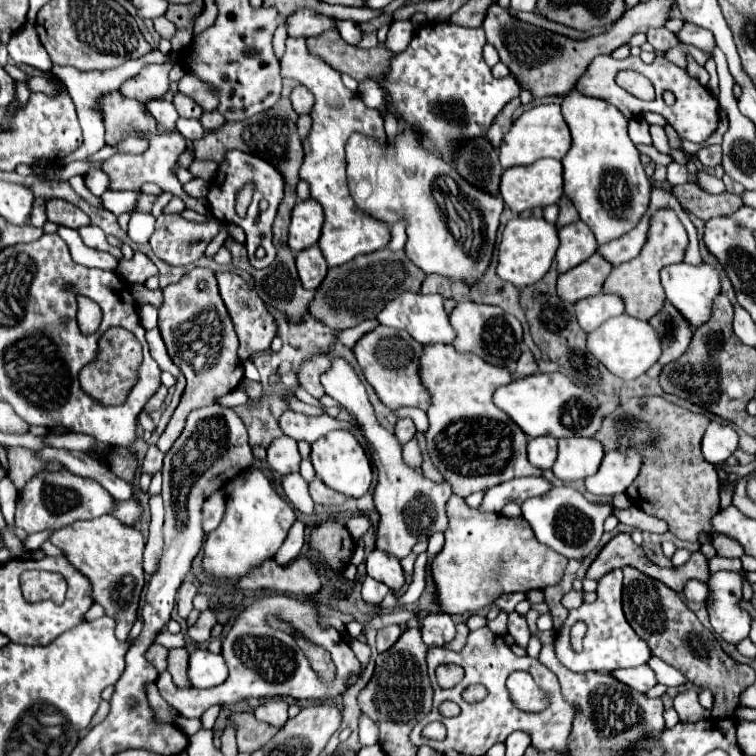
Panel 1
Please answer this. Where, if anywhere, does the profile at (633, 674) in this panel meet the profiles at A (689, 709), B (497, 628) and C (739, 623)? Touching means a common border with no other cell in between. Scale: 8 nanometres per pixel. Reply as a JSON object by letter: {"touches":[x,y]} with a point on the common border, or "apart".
{"A":"apart","B":"apart","C":"apart"}

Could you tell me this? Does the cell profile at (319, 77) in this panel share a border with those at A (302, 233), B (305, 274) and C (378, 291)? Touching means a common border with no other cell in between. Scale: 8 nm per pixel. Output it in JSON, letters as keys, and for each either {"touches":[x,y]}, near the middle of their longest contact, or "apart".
{"A":{"touches":[323,216]},"B":{"touches":[322,254]},"C":{"touches":[356,256]}}

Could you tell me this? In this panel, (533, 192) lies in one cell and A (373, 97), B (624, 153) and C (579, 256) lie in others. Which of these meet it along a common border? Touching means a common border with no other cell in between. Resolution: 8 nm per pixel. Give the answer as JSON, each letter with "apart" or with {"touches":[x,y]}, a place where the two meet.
{"A":"apart","B":{"touches":[562,177]},"C":"apart"}

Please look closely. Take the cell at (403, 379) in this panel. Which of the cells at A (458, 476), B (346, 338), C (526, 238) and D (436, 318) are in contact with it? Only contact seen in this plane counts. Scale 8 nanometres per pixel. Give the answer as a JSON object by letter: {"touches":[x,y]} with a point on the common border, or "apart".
{"A":{"touches":[423,384]},"B":{"touches":[364,333]},"C":"apart","D":{"touches":[400,330]}}

